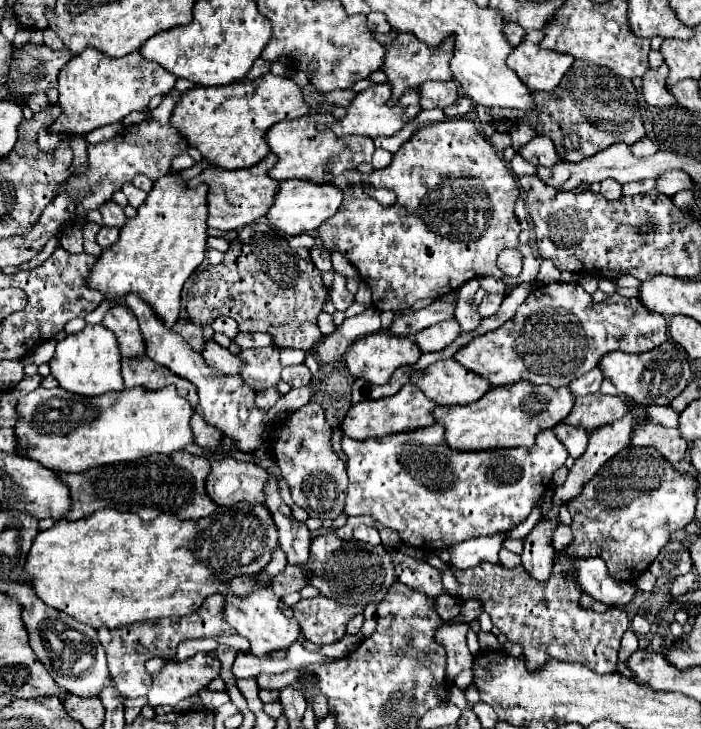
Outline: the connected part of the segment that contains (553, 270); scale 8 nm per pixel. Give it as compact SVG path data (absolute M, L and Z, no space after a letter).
M544 260L540 264L540 272L536 276L536 284L548 284L548 282L554 282L554 280L560 280L560 272L554 264L550 264L550 260Z

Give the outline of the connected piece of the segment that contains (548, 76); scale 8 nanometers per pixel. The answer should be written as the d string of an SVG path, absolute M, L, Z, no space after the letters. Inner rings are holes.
M542 30L528 32L506 60L530 90L554 90L574 62L570 54L540 48L542 36Z

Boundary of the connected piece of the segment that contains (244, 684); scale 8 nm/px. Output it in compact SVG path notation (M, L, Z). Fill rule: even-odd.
M250 678L250 680L236 680L236 684L238 684L238 688L246 694L246 700L248 700L248 702L254 702L254 700L258 698L260 688L258 688L258 684L256 684L254 678Z

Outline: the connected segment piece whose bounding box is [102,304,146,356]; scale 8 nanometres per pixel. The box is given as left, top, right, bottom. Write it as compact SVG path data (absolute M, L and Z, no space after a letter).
M118 304L108 310L102 324L116 334L122 356L144 356L146 348L138 328L138 320L126 304Z

